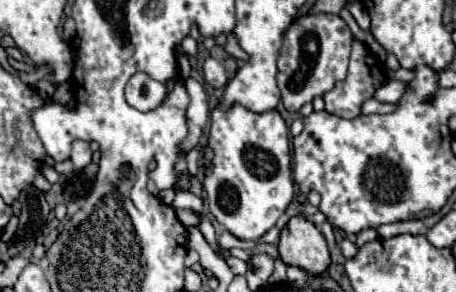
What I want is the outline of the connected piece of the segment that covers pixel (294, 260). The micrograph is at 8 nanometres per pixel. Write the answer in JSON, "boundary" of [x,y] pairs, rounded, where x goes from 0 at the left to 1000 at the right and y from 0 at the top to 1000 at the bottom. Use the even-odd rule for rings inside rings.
{"boundary":[[[660,736],[638,743],[621,777],[612,873],[625,908],[656,914],[673,942],[704,942],[726,901],[713,812]]]}

